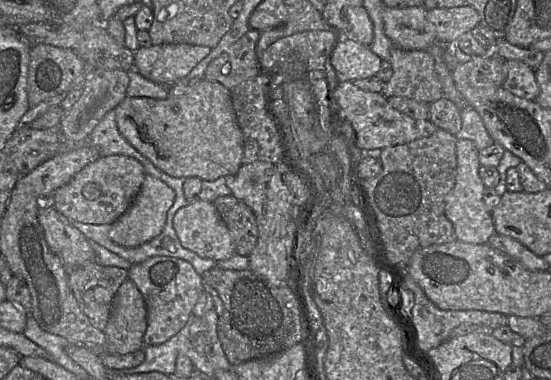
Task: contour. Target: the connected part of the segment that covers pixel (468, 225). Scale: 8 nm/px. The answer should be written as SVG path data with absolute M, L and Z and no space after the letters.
M468 139L456 141L456 178L453 189L445 197L445 216L451 222L457 241L468 244L487 244L495 234L491 212L488 212L483 202L486 189L479 177L479 158L475 144Z

